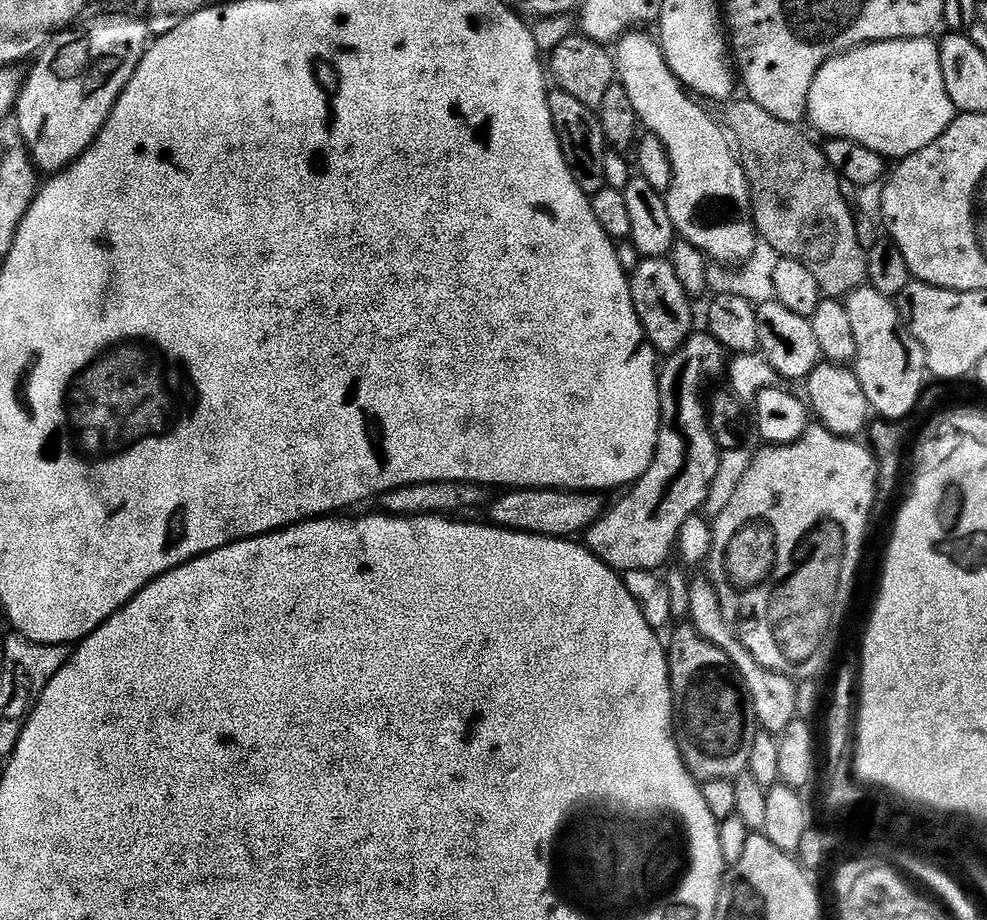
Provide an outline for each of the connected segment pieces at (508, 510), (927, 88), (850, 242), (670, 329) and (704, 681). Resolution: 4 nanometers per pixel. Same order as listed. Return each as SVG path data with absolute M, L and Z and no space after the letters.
M554 488L508 490L491 501L487 519L497 528L529 532L535 536L576 538L588 531L606 511L605 497L595 492L565 492Z
M923 36L861 44L830 58L810 86L807 119L828 140L852 140L885 158L903 158L930 146L957 115L946 94L939 43Z
M735 100L727 105L729 108L724 112L722 127L748 179L752 221L756 223L759 239L763 243L765 240L777 252L777 257L802 262L802 266L814 274L825 297L844 298L855 288L865 287L868 279L868 254L858 244L858 234L855 233L857 217L848 209L840 176L825 158L823 147L807 140L797 125L782 122L774 118L774 114L766 114L766 110L762 110L762 106L753 100Z
M645 257L641 259L638 269L629 279L631 300L635 312L642 322L648 343L654 345L657 353L669 356L685 344L694 330L692 325L692 301L682 289L678 276L674 273L671 261L663 257Z
M684 622L666 644L668 676L672 680L674 735L684 765L697 782L730 780L747 772L750 746L758 731L748 688L730 658L714 642L706 642L691 623Z

